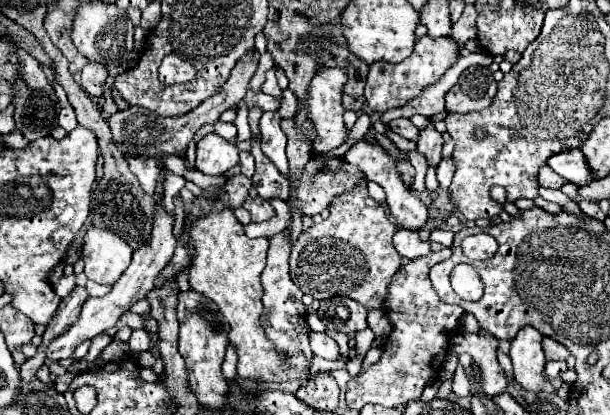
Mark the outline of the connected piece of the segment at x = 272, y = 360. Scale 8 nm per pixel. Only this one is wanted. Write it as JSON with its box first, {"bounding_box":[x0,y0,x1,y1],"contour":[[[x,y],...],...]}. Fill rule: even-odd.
{"bounding_box":[189,209,311,381],"contour":[[[231,209],[221,213],[211,213],[209,217],[191,221],[189,235],[195,241],[197,257],[189,269],[191,289],[211,299],[223,317],[229,323],[229,343],[237,351],[237,377],[243,379],[259,379],[259,381],[309,381],[311,363],[301,355],[283,359],[275,345],[267,339],[265,329],[261,325],[263,313],[263,287],[261,287],[261,271],[265,269],[265,255],[269,247],[269,239],[247,239],[243,233],[243,225],[235,219]]]}

